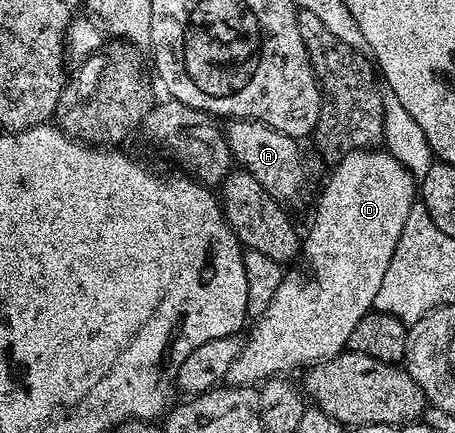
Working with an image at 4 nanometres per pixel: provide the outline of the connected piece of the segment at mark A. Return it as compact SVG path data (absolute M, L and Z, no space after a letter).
M252 118L231 119L226 126L226 137L233 159L247 174L254 176L262 188L266 188L271 198L281 204L289 204L299 196L304 186L304 158L296 147L299 146L297 139Z

